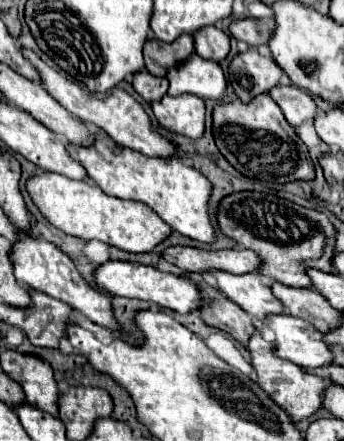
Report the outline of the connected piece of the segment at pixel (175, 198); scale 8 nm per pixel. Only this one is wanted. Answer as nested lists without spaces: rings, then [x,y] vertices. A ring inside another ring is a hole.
[[[97,131],[97,143],[91,147],[77,147],[71,143],[67,143],[67,147],[71,157],[81,161],[89,177],[111,197],[139,201],[151,207],[167,225],[171,225],[173,231],[189,239],[201,243],[217,241],[215,229],[209,219],[209,197],[213,185],[205,175],[201,175],[193,167],[187,167],[181,159],[151,159],[137,151],[115,147],[103,131]]]

